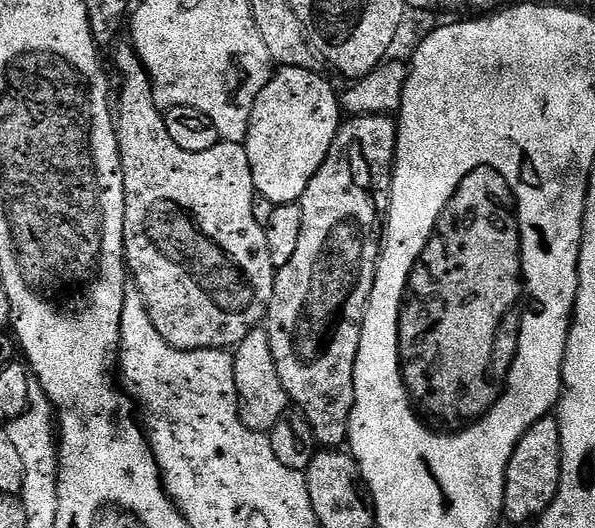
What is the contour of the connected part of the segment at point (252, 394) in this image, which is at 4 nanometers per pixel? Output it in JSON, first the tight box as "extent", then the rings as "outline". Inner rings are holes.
{"extent":[235,330,291,433],"outline":[[[265,330],[247,334],[247,338],[235,349],[237,366],[237,391],[241,397],[241,415],[245,424],[256,432],[272,433],[272,428],[286,419],[285,411],[291,408],[289,390],[281,379],[278,357]]]}

